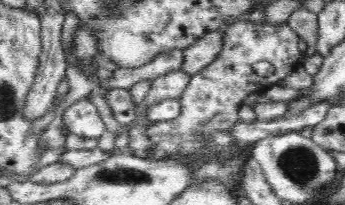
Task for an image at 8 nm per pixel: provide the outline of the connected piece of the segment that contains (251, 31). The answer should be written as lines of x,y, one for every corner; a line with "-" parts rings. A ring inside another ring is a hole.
236,20
227,24
226,33
224,33
224,45
222,45
218,57
211,65
191,77
187,89
179,98
182,105
180,115
170,121
151,122
147,127
136,126
128,131
128,136
130,136
128,146
132,148
132,155
144,159
162,159
176,154
182,154
186,159
188,156
192,156
196,158
198,163
195,165
195,177
192,177
190,185
204,181
220,181
230,189
238,187
243,176
244,157
248,158
248,149
245,149
245,146
241,148
237,145
238,142
230,135
229,129
239,120
239,104
250,94
262,94
269,90
273,84
291,75
300,66
301,52
298,48
300,39
287,23
268,25
-
261,61
270,62
274,66
272,75
268,77
256,75
253,65

